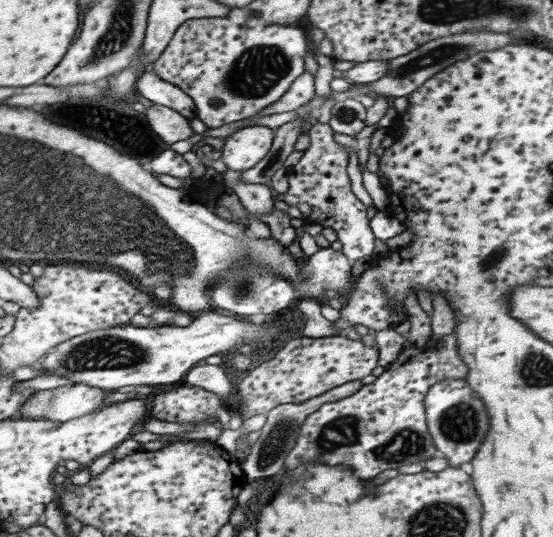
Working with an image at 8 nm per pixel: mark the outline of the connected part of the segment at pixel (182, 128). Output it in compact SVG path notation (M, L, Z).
M152 103L152 106L146 109L145 118L151 130L167 144L192 140L195 136L189 127L189 121L167 107Z

